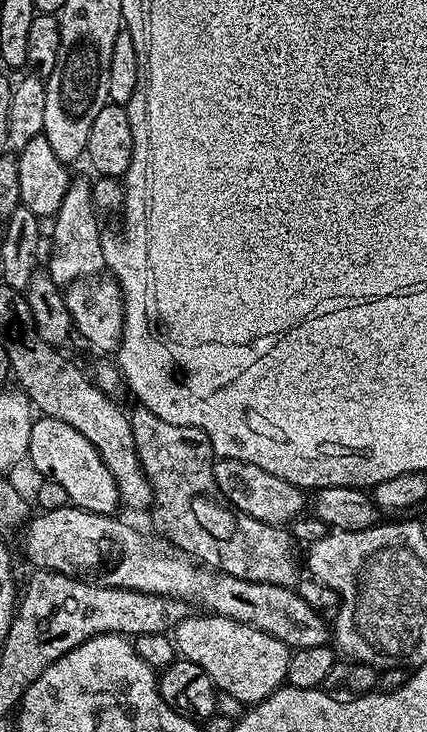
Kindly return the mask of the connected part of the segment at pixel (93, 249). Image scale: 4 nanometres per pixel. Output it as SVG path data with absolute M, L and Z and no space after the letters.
M73 179L68 185L68 196L56 212L52 224L52 253L48 256L46 269L53 282L69 286L76 281L96 278L105 271L102 246L105 237L100 237L100 220L96 204L92 201L92 185L88 180Z

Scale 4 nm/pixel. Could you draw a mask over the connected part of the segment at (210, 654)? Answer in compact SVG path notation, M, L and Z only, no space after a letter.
M215 614L200 615L204 616L186 615L174 629L176 651L183 659L194 662L194 666L202 666L220 692L251 706L261 704L287 681L288 663L292 657L288 645L252 624L234 622L234 618Z

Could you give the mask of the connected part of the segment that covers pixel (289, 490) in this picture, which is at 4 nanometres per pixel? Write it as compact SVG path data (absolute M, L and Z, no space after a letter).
M217 459L214 463L214 478L220 495L226 497L232 507L263 524L288 526L305 511L305 489L286 482L286 478L269 474L262 470L262 466L254 466L254 462Z

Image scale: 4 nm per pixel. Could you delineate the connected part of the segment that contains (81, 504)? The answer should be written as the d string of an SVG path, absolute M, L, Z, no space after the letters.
M45 415L33 419L26 460L41 472L44 480L53 480L66 490L69 505L103 516L117 511L115 508L120 504L120 495L114 474L110 474L90 438L78 434L74 426L66 426L66 422L58 422L58 418Z

